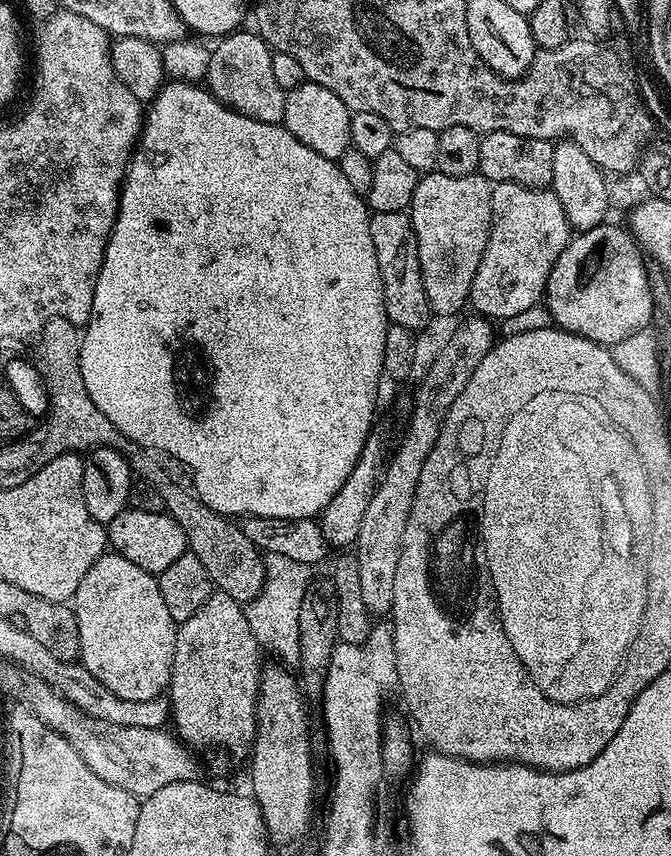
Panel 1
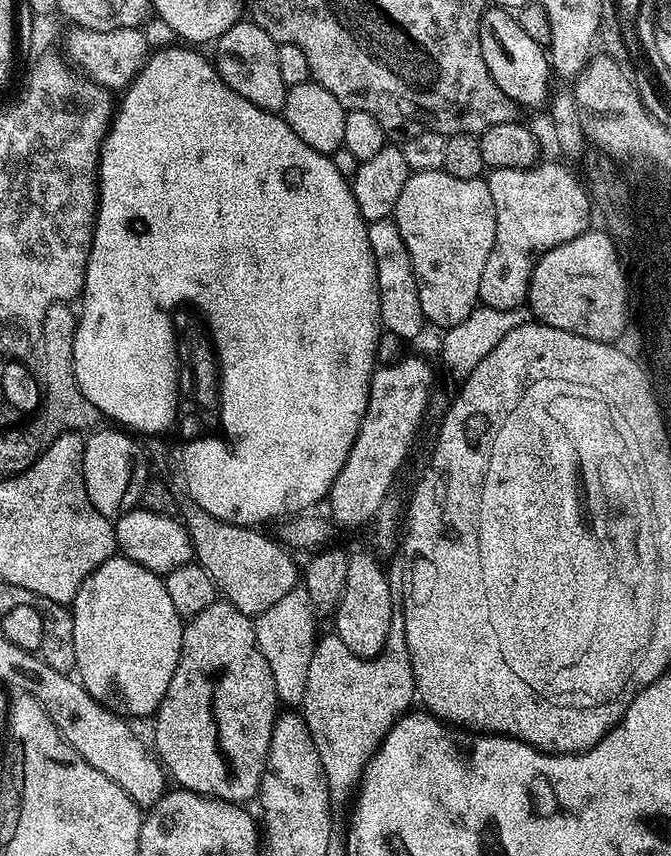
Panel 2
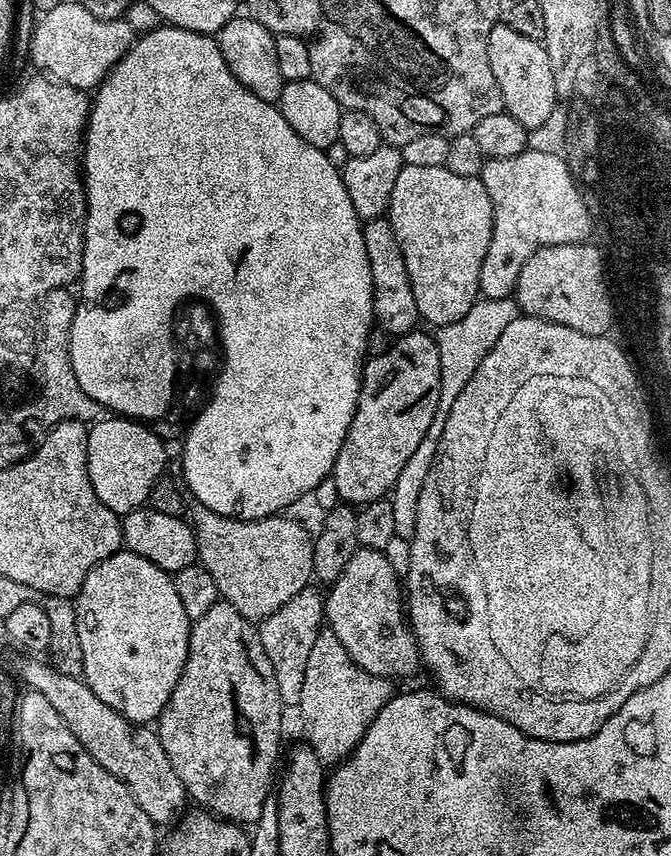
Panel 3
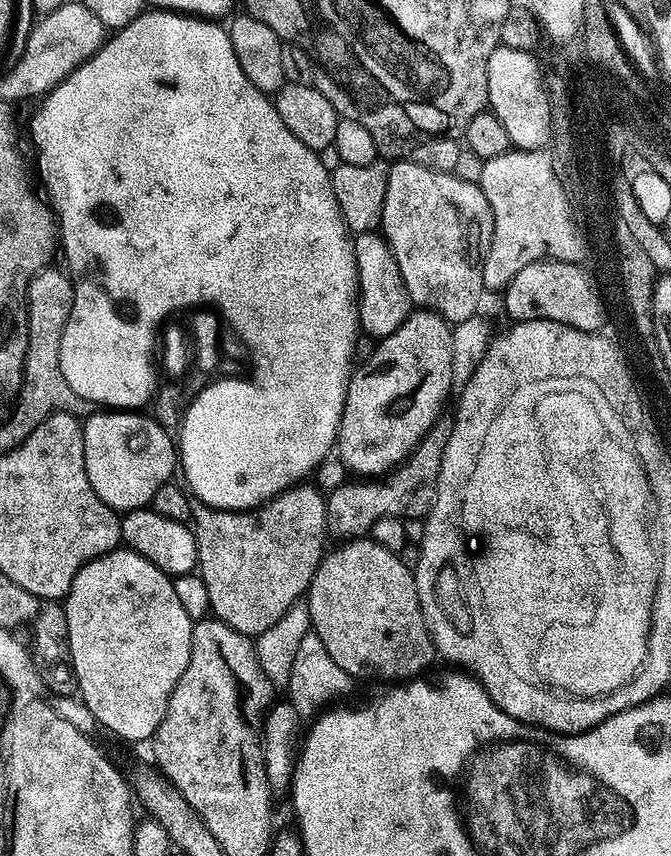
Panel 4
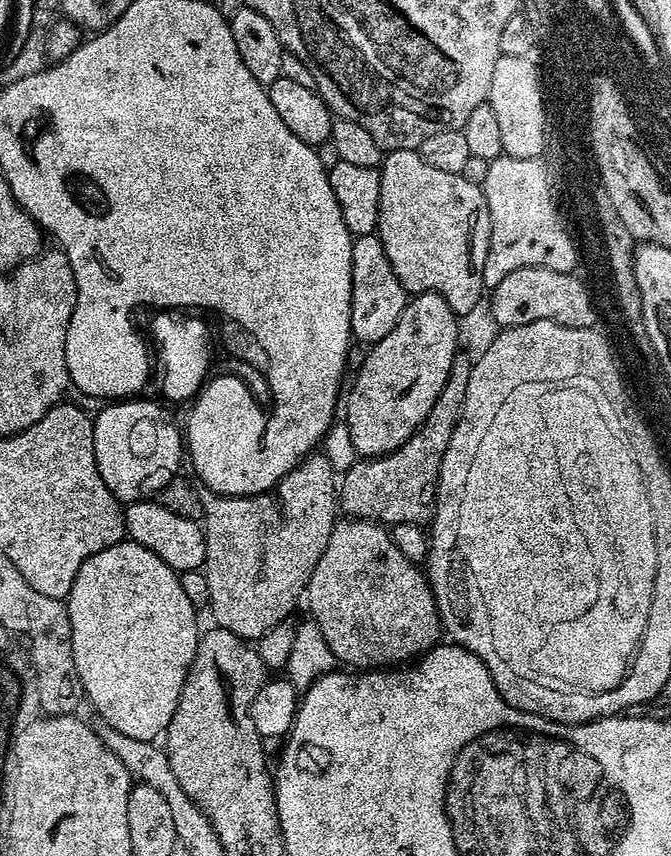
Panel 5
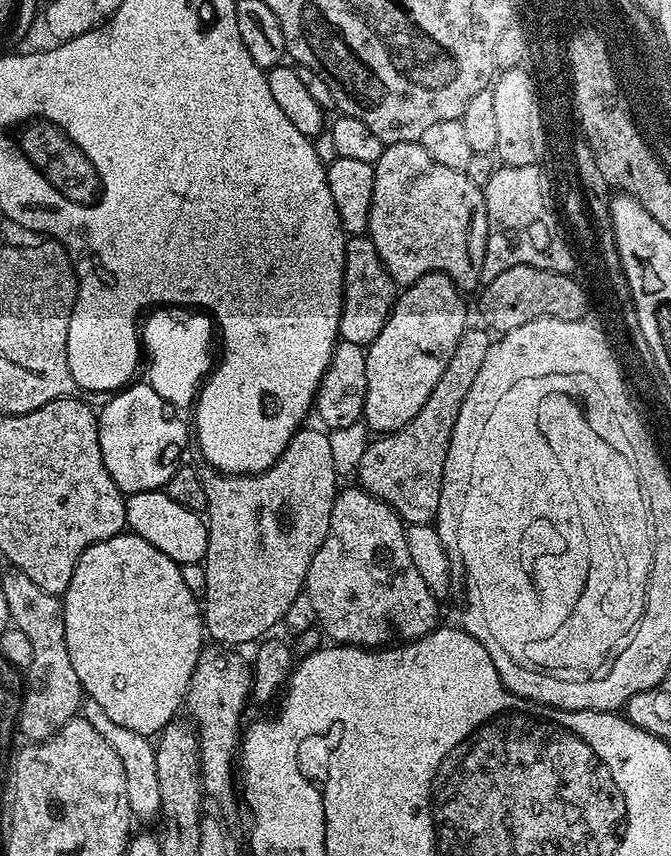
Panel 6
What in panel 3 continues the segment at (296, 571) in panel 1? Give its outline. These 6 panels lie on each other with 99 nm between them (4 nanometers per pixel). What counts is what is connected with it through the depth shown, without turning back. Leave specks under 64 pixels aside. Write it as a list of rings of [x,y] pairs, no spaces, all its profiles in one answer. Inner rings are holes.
[[[311,587],[304,588],[294,598],[290,598],[290,602],[286,606],[282,606],[274,615],[268,615],[258,626],[262,648],[265,650],[270,664],[274,668],[275,681],[278,683],[279,698],[283,701],[285,707],[288,708],[296,708],[299,704],[302,681],[304,681],[304,671],[306,671],[309,653],[324,624],[324,598],[321,593],[319,595],[313,590]]]

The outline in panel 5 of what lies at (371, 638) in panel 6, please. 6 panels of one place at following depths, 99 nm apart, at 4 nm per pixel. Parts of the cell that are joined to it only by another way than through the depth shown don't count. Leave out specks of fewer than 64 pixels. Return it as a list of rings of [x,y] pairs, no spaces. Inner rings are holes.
[[[355,518],[341,519],[334,526],[330,534],[330,542],[326,542],[326,550],[322,550],[322,558],[318,558],[318,566],[314,566],[314,574],[310,578],[306,589],[306,604],[310,611],[310,619],[318,624],[322,635],[326,640],[326,646],[333,652],[335,659],[341,665],[352,670],[384,670],[389,666],[400,666],[405,662],[415,661],[431,648],[435,648],[442,636],[440,627],[440,612],[436,608],[436,598],[432,593],[432,587],[428,585],[428,577],[415,563],[412,563],[392,540],[391,531],[385,525],[371,520],[357,520]]]

